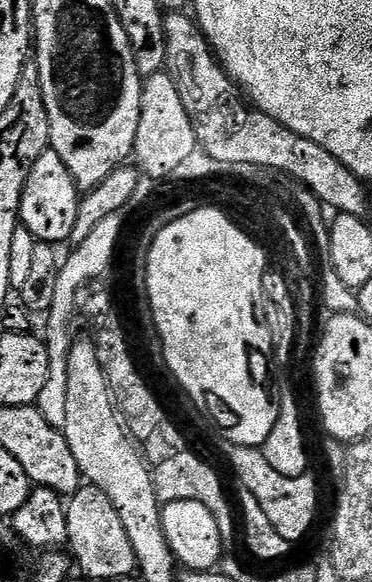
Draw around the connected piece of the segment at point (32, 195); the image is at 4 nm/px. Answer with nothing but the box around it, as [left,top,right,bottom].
[19,150,81,246]

